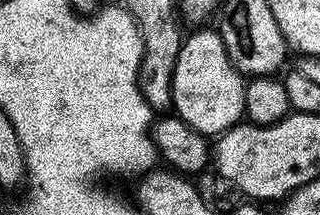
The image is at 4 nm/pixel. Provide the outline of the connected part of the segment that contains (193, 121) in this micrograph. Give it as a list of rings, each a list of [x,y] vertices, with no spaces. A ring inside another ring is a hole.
[[[198,27],[194,34],[183,40],[171,79],[170,104],[173,112],[188,127],[207,139],[227,133],[233,125],[243,120],[244,77],[238,72],[221,41],[221,35],[213,28]]]

